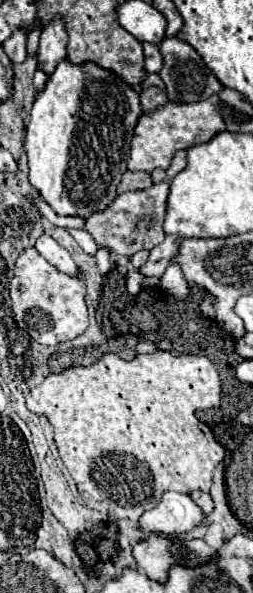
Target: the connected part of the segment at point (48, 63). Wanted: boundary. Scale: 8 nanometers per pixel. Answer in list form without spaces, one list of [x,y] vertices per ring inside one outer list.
[[[60,18],[52,20],[48,26],[44,26],[40,34],[40,46],[38,46],[38,70],[46,72],[48,76],[54,72],[54,68],[66,58],[66,44],[68,34],[64,28],[64,22]]]

